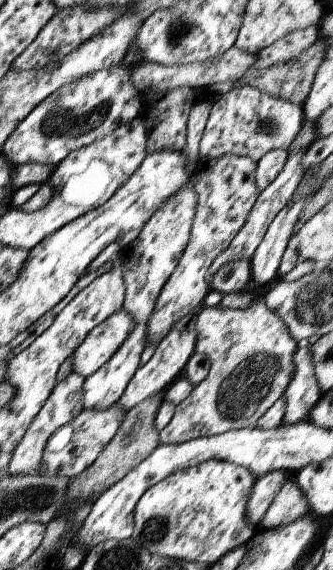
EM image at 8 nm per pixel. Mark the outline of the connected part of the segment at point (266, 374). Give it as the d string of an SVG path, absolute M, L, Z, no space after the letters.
M263 298L251 301L244 309L221 309L215 306L202 306L195 314L196 342L195 352L205 353L209 357L209 373L205 379L194 386L189 397L175 406L173 419L159 432L161 444L180 444L205 436L224 434L229 430L254 428L259 417L269 409L277 399L283 396L291 375L293 375L293 353L298 343L287 331L287 325L279 319L279 315L267 309Z

